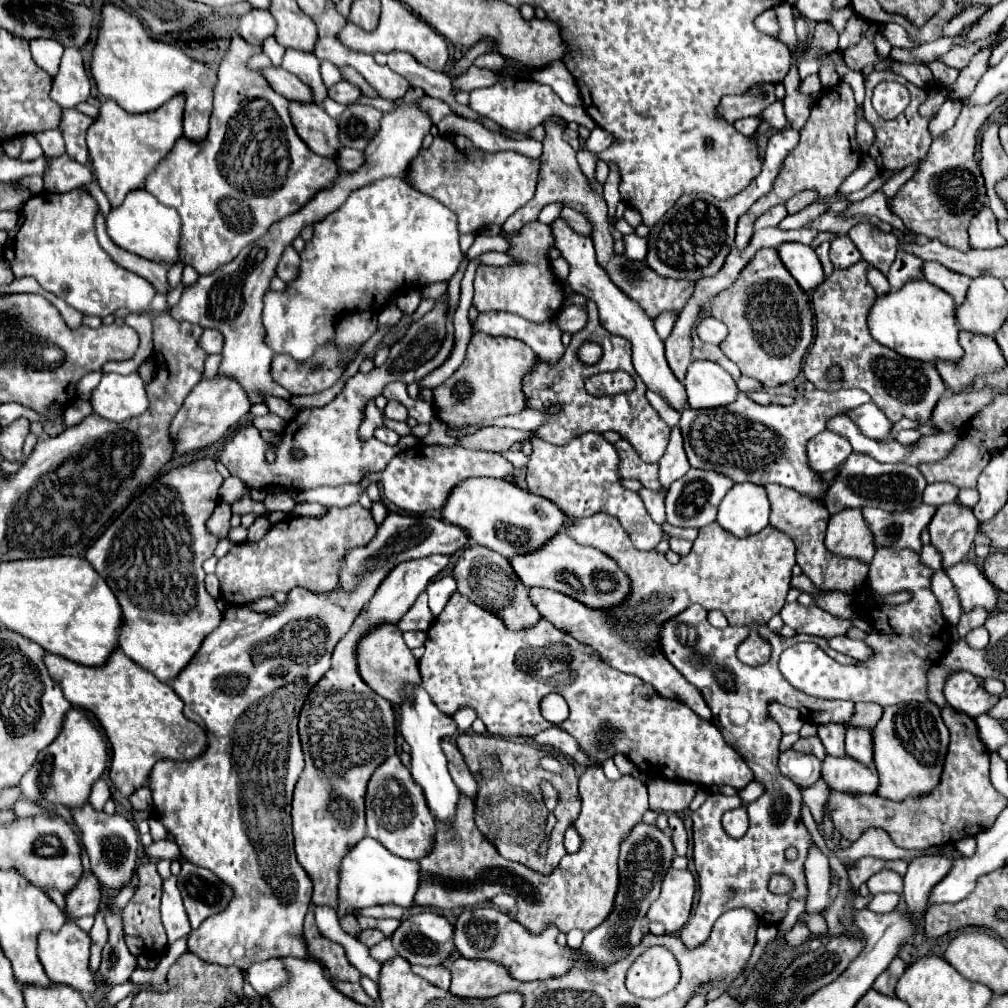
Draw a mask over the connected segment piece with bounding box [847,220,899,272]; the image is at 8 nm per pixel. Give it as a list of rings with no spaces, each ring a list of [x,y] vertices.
[[[861,220],[851,228],[847,236],[853,240],[865,262],[879,268],[881,272],[889,270],[899,246],[899,240],[893,232],[883,232],[881,228],[873,226],[869,220]]]

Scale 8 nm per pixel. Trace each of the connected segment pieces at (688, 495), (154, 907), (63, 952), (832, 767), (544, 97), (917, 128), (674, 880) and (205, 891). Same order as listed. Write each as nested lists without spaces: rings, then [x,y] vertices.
[[[691,468],[683,478],[675,480],[669,486],[669,492],[665,498],[667,522],[673,526],[691,526],[691,528],[703,528],[703,526],[715,522],[717,506],[731,486],[733,486],[733,482],[729,478],[725,478],[723,474]]]
[[[141,864],[137,868],[139,886],[131,902],[123,910],[123,930],[129,936],[143,940],[143,952],[161,956],[167,948],[167,934],[159,914],[161,902],[161,876],[155,864]]]
[[[65,922],[59,932],[41,932],[37,940],[37,954],[39,960],[49,976],[51,982],[61,982],[61,984],[71,984],[75,990],[91,994],[95,992],[95,976],[89,972],[89,950],[91,950],[91,936],[83,932],[75,922]]]
[[[825,756],[823,760],[823,780],[833,788],[847,794],[873,794],[877,790],[877,774],[849,756]]]
[[[527,78],[503,80],[503,82],[497,82],[493,86],[487,86],[487,88],[475,88],[475,90],[471,90],[469,106],[475,112],[495,120],[499,126],[503,126],[511,132],[517,132],[517,134],[525,134],[525,132],[533,130],[535,126],[539,126],[551,114],[557,114],[557,116],[561,116],[569,122],[576,122],[579,126],[584,126],[590,131],[597,126],[584,107],[577,106],[577,108],[573,108],[573,106],[567,106],[565,102],[561,102],[561,98],[549,86],[539,84],[535,80],[527,80]]]
[[[873,70],[869,76],[867,76],[867,84],[865,84],[865,108],[867,108],[867,112],[865,112],[865,118],[867,118],[867,122],[873,126],[873,130],[875,130],[875,142],[873,142],[873,152],[875,152],[875,148],[877,148],[877,152],[879,154],[873,154],[875,156],[875,160],[877,160],[877,166],[881,168],[885,168],[885,170],[901,170],[901,168],[905,168],[905,166],[909,166],[909,164],[917,164],[921,158],[925,158],[925,154],[927,154],[927,150],[929,150],[929,146],[931,146],[931,136],[929,136],[929,130],[927,130],[927,124],[929,124],[929,118],[923,118],[923,116],[919,116],[919,112],[917,112],[917,108],[919,108],[919,104],[925,100],[925,90],[921,90],[921,88],[917,88],[917,86],[913,86],[913,84],[905,84],[905,86],[909,86],[909,92],[911,92],[911,104],[905,108],[905,112],[901,114],[901,116],[897,116],[897,118],[893,118],[893,120],[883,120],[881,116],[877,116],[877,112],[873,110],[873,106],[871,106],[871,94],[873,94],[873,88],[879,84],[879,82],[883,82],[883,80],[893,80],[893,82],[897,82],[899,80],[899,76],[895,76],[893,72],[877,72],[877,70]]]
[[[669,868],[663,876],[661,894],[647,910],[647,920],[661,922],[667,932],[679,932],[689,914],[691,914],[691,902],[695,894],[695,878],[689,870],[675,870]]]
[[[187,860],[181,864],[177,886],[189,914],[191,928],[199,928],[203,920],[225,910],[233,896],[231,888],[225,886],[211,870],[199,868]]]

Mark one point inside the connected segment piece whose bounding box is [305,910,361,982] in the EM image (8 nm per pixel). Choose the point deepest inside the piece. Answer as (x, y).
(330, 954)

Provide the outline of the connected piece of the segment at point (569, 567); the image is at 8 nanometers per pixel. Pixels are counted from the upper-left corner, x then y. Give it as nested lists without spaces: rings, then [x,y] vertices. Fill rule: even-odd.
[[[563,530],[555,534],[555,538],[547,540],[543,548],[537,548],[535,552],[527,552],[527,556],[513,556],[509,558],[511,568],[519,576],[519,580],[527,586],[541,586],[541,588],[551,588],[555,592],[567,594],[585,606],[591,608],[605,608],[609,610],[613,604],[619,604],[627,596],[629,580],[621,572],[615,560],[609,556],[603,556],[603,552],[581,546],[575,540],[571,540]]]

